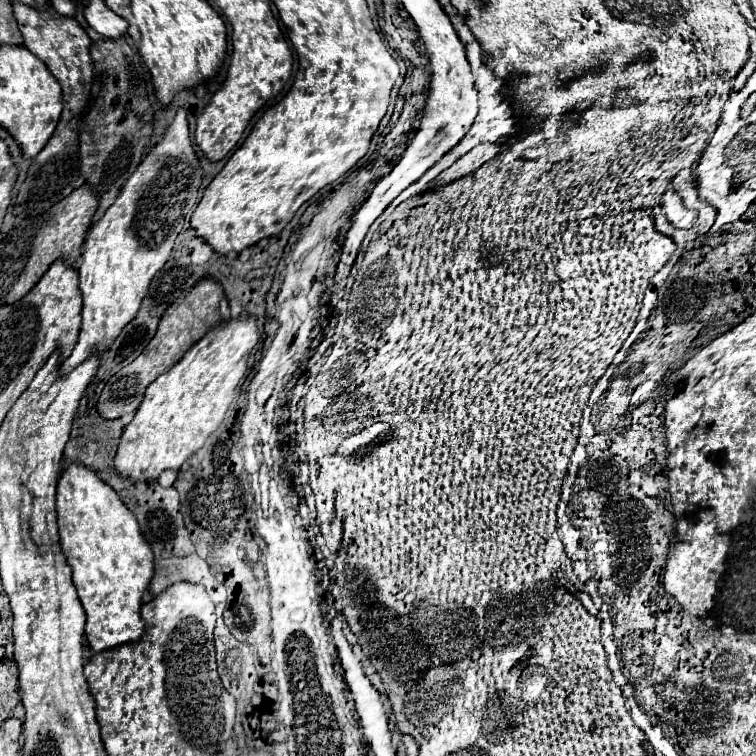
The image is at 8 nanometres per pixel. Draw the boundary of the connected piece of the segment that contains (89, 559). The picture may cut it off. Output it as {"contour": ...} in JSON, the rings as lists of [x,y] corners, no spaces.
{"contour":[[[72,464],[58,480],[56,492],[60,546],[72,568],[72,582],[86,610],[86,638],[94,652],[104,652],[128,642],[138,642],[144,634],[144,622],[140,618],[142,598],[154,576],[154,554],[144,540],[134,514],[118,498],[118,494],[104,484],[96,472],[86,466]]]}

